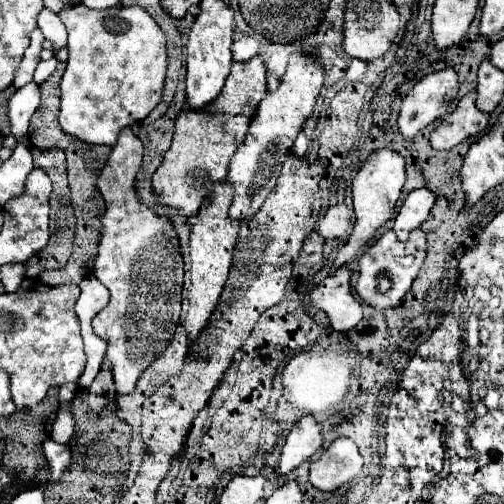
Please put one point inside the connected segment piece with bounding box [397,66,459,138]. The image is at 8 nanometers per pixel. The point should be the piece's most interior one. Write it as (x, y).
(429, 99)

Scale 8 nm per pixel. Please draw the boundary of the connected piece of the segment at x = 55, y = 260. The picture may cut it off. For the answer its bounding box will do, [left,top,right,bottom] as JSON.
[25,206,75,278]

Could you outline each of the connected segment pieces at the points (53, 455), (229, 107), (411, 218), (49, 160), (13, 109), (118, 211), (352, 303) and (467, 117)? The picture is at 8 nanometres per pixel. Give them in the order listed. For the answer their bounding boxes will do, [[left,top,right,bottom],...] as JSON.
[[43,438,71,482],[153,56,265,218],[393,188,435,240],[31,148,69,188],[9,82,41,141],[93,128,183,392],[309,266,363,332],[431,92,489,150]]

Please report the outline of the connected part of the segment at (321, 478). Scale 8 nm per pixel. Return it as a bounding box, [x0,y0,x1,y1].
[309,438,363,492]

